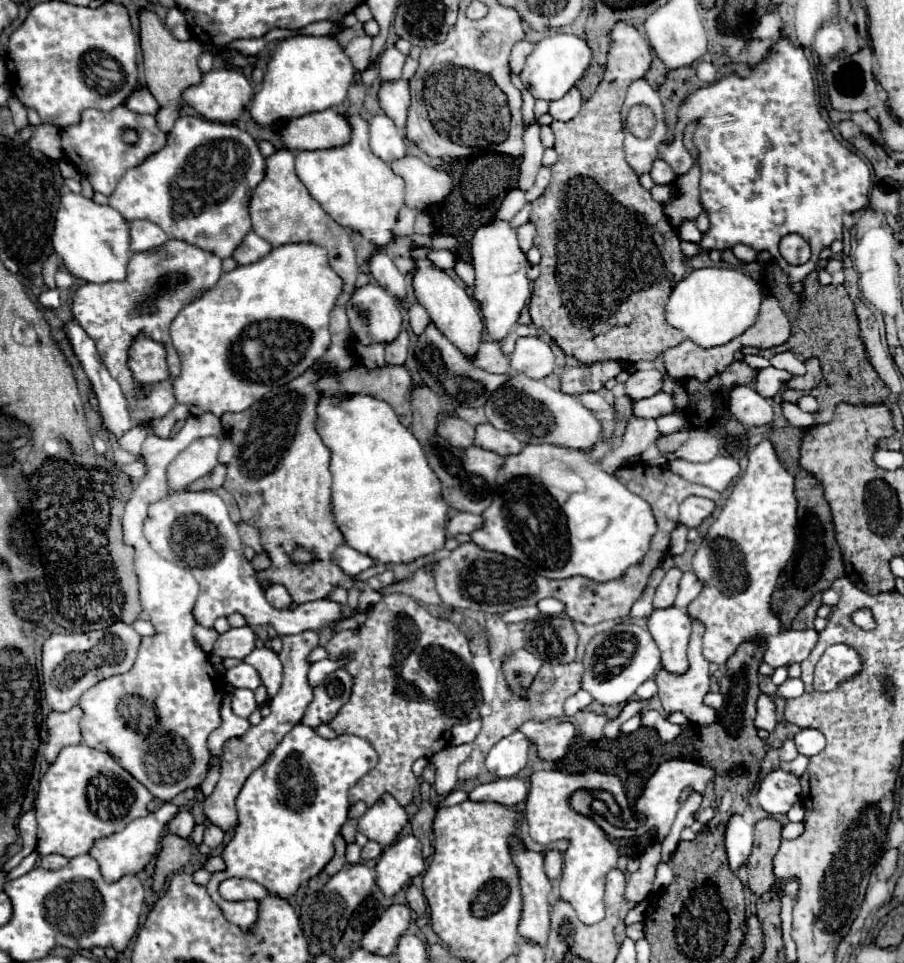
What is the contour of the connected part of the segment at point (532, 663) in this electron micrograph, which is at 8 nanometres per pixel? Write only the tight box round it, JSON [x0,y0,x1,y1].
[504,650,542,692]

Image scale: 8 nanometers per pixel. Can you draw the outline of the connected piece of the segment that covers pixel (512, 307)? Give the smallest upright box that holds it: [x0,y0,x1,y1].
[472,220,532,340]

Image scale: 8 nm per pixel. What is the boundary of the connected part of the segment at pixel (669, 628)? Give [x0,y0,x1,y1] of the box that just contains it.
[648,606,690,674]

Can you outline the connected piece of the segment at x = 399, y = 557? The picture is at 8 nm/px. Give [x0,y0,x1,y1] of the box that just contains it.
[316,394,448,564]

